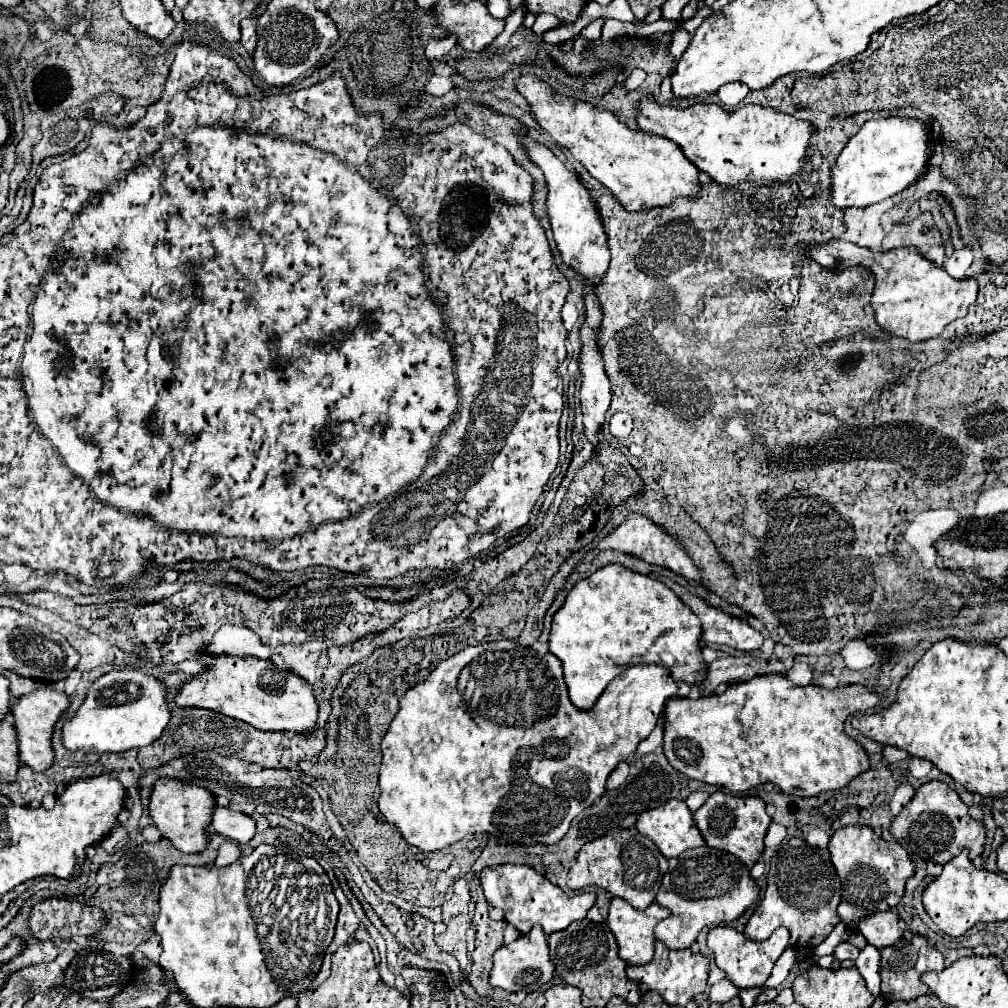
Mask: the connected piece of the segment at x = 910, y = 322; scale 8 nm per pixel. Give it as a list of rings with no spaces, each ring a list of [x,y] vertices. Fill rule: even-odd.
[[[831,239],[829,243],[809,245],[805,249],[809,259],[817,261],[823,267],[835,265],[835,257],[841,257],[845,265],[861,263],[877,275],[877,297],[871,299],[875,309],[875,319],[881,329],[887,329],[893,335],[905,337],[909,341],[923,341],[937,337],[951,321],[965,317],[967,307],[977,299],[977,279],[955,279],[943,267],[929,261],[917,249],[893,249],[893,251],[869,251],[855,243],[845,243]]]

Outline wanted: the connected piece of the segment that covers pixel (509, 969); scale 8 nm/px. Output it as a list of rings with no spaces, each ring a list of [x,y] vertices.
[[[537,925],[531,929],[529,935],[521,935],[519,939],[515,939],[509,945],[503,945],[495,951],[493,957],[493,969],[491,969],[491,977],[489,983],[493,987],[501,987],[505,991],[517,993],[517,991],[537,991],[543,983],[547,983],[553,977],[553,963],[549,959],[549,947],[547,947],[547,937],[543,933],[543,929]]]

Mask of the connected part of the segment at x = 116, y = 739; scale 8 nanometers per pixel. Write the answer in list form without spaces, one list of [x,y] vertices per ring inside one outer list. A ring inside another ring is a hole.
[[[135,669],[109,671],[91,683],[77,713],[65,721],[61,743],[69,751],[119,753],[133,747],[151,745],[161,737],[169,717],[171,713],[165,701],[165,685],[153,675]]]

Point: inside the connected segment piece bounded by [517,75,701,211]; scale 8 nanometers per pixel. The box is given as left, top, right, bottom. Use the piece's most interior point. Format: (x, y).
(643, 171)

